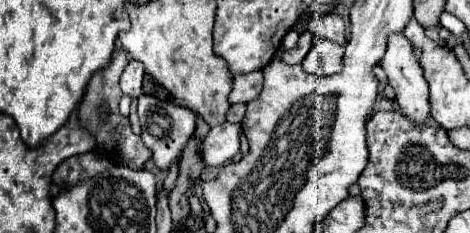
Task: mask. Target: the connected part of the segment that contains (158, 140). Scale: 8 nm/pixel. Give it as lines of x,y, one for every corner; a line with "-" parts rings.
142,94
138,98
138,116
140,116
140,124
142,124
142,142
150,148
154,164
162,170
170,168
170,164
176,160
176,156
182,154
186,142
194,134
194,128
196,128
194,112
188,108
176,106
172,102
158,100
150,94

